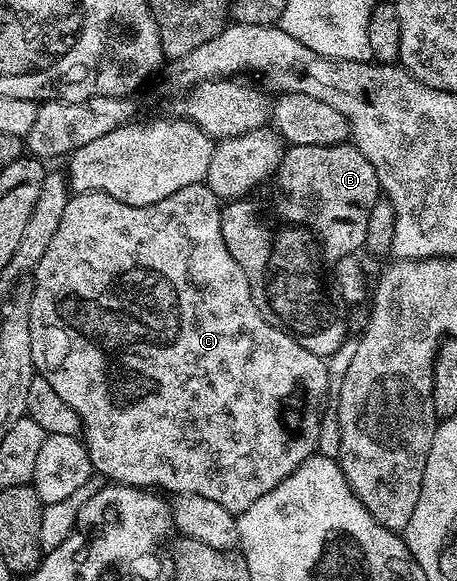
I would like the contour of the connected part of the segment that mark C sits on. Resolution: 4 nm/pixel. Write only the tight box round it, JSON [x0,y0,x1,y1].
[27,183,328,513]

